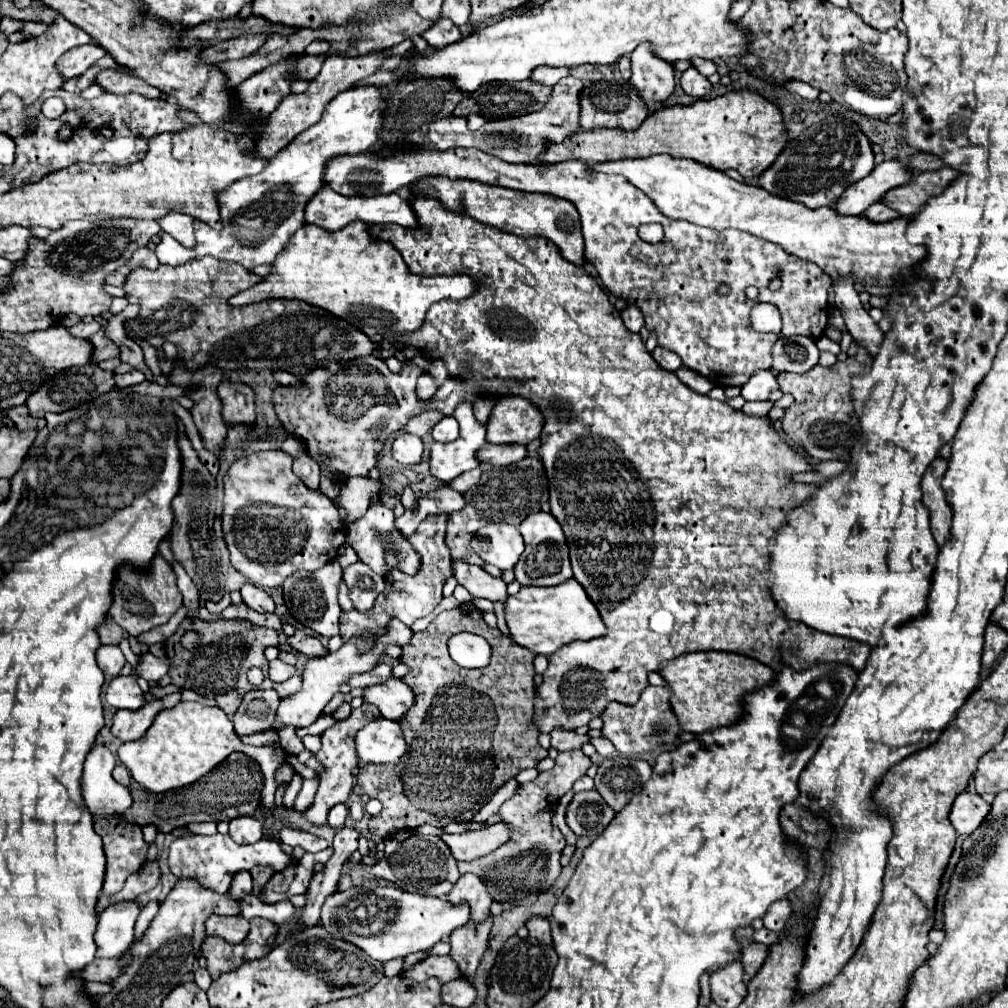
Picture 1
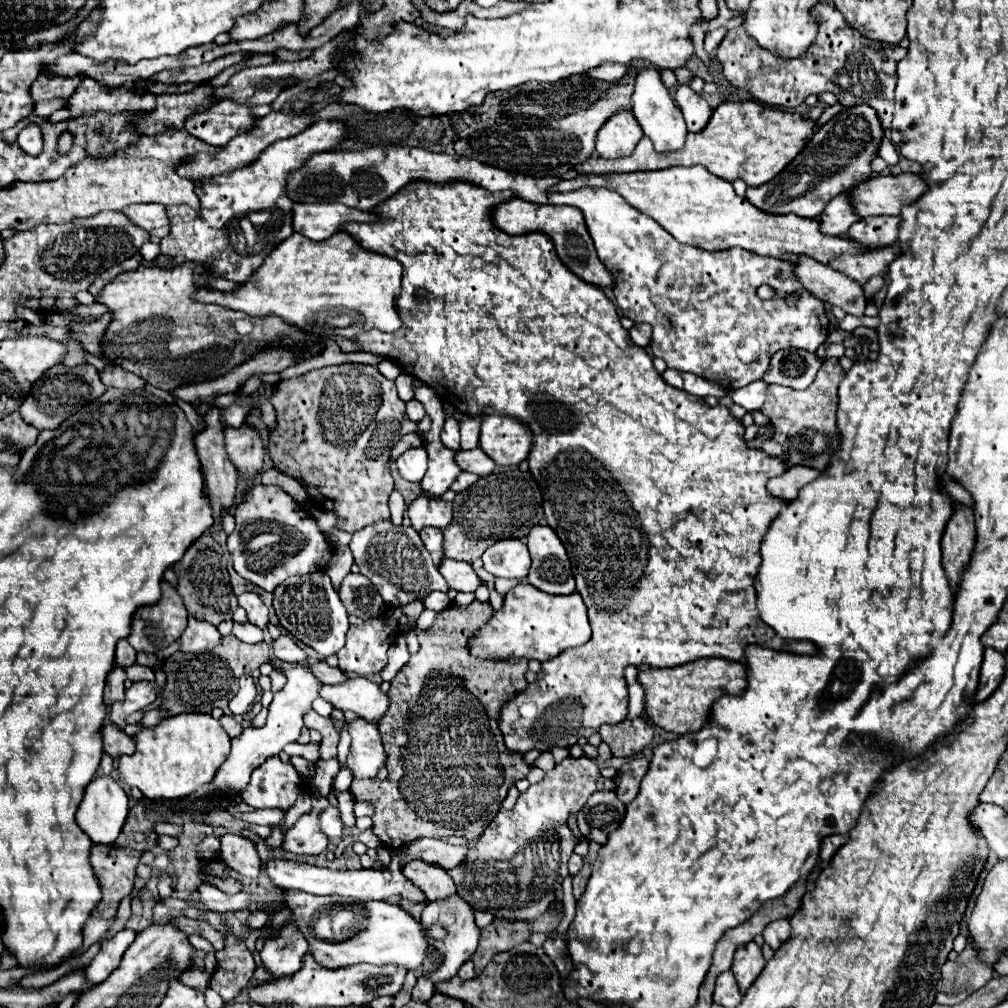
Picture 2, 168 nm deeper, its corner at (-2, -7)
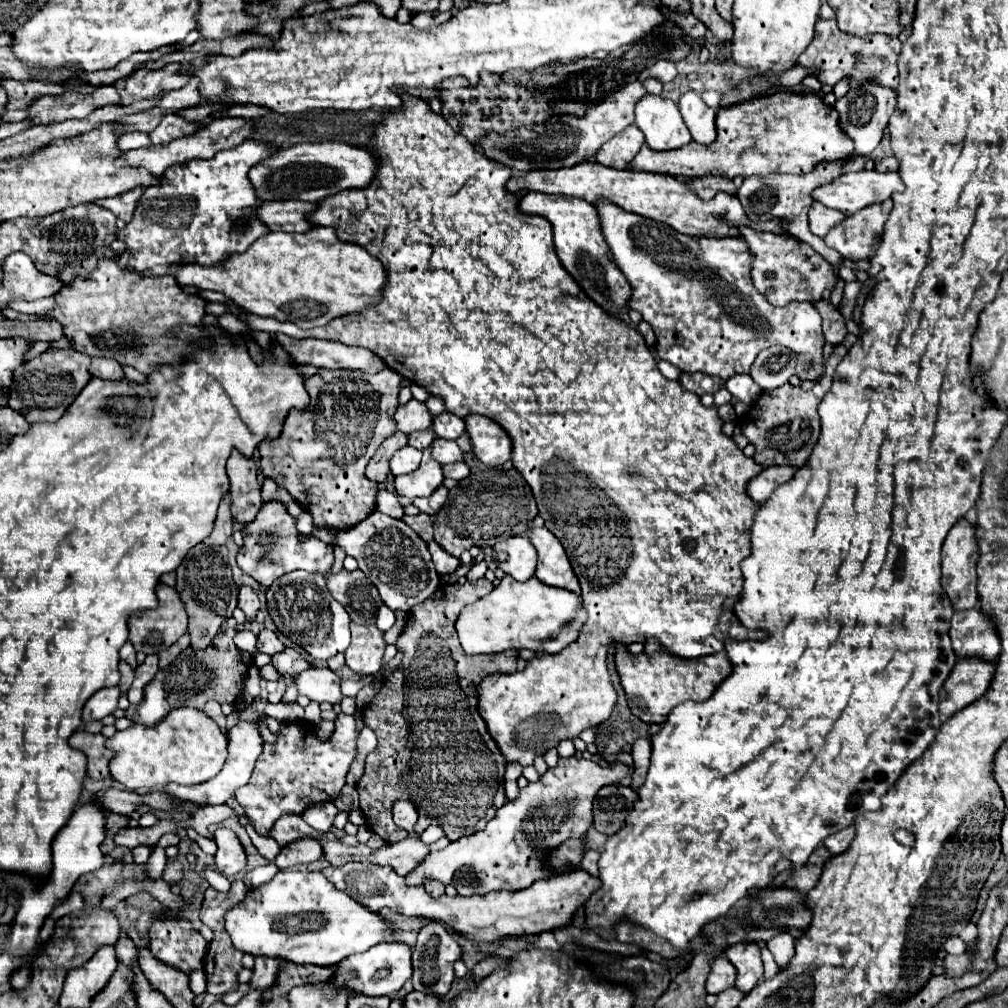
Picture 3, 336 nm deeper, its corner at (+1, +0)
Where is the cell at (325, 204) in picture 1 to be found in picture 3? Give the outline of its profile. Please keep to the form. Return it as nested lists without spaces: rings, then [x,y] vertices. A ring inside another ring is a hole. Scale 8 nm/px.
[[[265,201],[259,209],[265,225],[271,231],[291,231],[305,233],[311,229],[311,213],[317,209],[317,203],[309,201]]]

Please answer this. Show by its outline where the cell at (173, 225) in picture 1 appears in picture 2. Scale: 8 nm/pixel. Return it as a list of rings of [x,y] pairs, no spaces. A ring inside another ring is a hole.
[[[136,204],[136,206],[124,208],[122,214],[126,214],[130,222],[146,230],[150,236],[156,236],[156,238],[168,236],[170,220],[166,218],[166,208],[160,204]]]

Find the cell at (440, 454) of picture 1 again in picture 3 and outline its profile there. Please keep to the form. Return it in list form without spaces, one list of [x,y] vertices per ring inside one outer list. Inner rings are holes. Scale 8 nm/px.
[[[431,447],[423,449],[423,461],[415,473],[395,477],[395,489],[407,499],[427,497],[443,483],[441,465],[431,457]]]

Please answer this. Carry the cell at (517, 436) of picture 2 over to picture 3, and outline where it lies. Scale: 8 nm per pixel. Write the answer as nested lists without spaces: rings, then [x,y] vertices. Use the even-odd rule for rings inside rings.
[[[467,415],[465,425],[471,435],[475,457],[487,467],[501,467],[511,459],[513,441],[501,425],[483,415]]]

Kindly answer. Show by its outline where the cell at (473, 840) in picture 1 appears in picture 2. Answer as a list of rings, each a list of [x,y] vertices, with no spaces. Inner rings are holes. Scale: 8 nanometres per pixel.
[[[418,838],[412,844],[402,846],[400,866],[404,868],[410,860],[422,860],[426,864],[438,864],[440,868],[450,870],[464,860],[466,852],[466,846],[452,846],[434,838]]]

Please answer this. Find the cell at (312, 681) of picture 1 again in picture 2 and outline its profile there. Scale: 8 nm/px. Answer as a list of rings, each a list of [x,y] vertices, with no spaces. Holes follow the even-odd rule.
[[[292,666],[284,674],[288,682],[282,692],[274,694],[274,700],[270,702],[266,724],[262,728],[244,728],[240,736],[232,738],[232,752],[226,758],[226,762],[218,768],[212,784],[204,790],[202,798],[206,800],[208,798],[238,798],[242,790],[248,786],[252,770],[256,770],[266,758],[276,756],[286,744],[298,740],[300,730],[304,728],[302,716],[306,710],[312,708],[312,700],[318,698],[318,690],[322,684],[314,678],[314,674],[306,666]]]

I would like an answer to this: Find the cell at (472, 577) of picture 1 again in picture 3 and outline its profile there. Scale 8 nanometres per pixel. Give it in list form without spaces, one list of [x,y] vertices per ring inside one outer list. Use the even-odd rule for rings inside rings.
[[[431,541],[429,543],[429,551],[431,551],[431,557],[433,557],[433,563],[437,567],[437,573],[439,575],[451,575],[457,571],[457,567],[461,565],[461,561],[453,555],[449,555],[445,549],[441,549],[439,543]]]

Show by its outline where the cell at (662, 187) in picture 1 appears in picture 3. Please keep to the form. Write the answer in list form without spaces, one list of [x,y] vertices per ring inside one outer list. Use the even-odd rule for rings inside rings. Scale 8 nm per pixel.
[[[585,161],[569,169],[543,169],[543,171],[531,171],[523,177],[511,177],[507,183],[507,189],[511,193],[517,191],[537,191],[537,193],[555,193],[555,195],[571,195],[571,197],[581,197],[589,203],[595,203],[597,199],[609,199],[615,205],[639,213],[643,217],[661,221],[671,225],[675,231],[689,235],[689,237],[736,237],[739,235],[738,229],[733,227],[751,226],[757,231],[773,231],[781,235],[789,235],[783,229],[783,221],[771,219],[762,223],[753,223],[745,215],[741,201],[737,195],[719,191],[713,199],[701,199],[695,191],[689,187],[689,179],[675,177],[675,175],[665,175],[665,173],[647,173],[647,171],[633,171],[633,169],[615,169],[615,167],[605,167],[597,161]]]

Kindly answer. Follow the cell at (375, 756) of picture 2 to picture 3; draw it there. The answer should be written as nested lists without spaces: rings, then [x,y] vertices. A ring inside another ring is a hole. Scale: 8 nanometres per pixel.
[[[345,713],[335,719],[335,731],[329,741],[319,741],[315,731],[309,731],[305,723],[283,721],[281,735],[275,743],[265,743],[249,783],[235,793],[245,815],[253,821],[255,831],[265,835],[279,815],[287,811],[303,813],[309,803],[333,801],[345,785],[345,775],[357,757],[357,735],[355,717]]]

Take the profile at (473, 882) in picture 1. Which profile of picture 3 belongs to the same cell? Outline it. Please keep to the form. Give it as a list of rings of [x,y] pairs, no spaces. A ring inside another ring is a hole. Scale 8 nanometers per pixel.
[[[429,921],[425,927],[421,927],[417,935],[417,943],[413,949],[413,987],[423,993],[435,993],[445,995],[451,989],[451,983],[455,979],[453,975],[453,963],[461,957],[461,945],[455,941],[453,933],[439,921]]]

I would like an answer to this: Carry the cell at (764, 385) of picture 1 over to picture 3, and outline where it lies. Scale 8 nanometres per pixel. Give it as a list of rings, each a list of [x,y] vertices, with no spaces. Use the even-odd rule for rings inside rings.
[[[735,375],[725,383],[725,387],[729,389],[729,393],[735,399],[739,399],[743,403],[753,403],[761,393],[759,385],[755,385],[755,381],[749,375]]]

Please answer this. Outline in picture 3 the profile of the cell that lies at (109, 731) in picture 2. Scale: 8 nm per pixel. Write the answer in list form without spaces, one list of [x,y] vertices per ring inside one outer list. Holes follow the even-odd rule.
[[[83,729],[75,731],[69,737],[69,745],[75,749],[81,749],[87,755],[87,773],[93,779],[101,779],[109,775],[109,761],[115,757],[115,753],[107,749],[105,743],[107,743],[107,737],[103,737],[101,733],[93,735]]]

